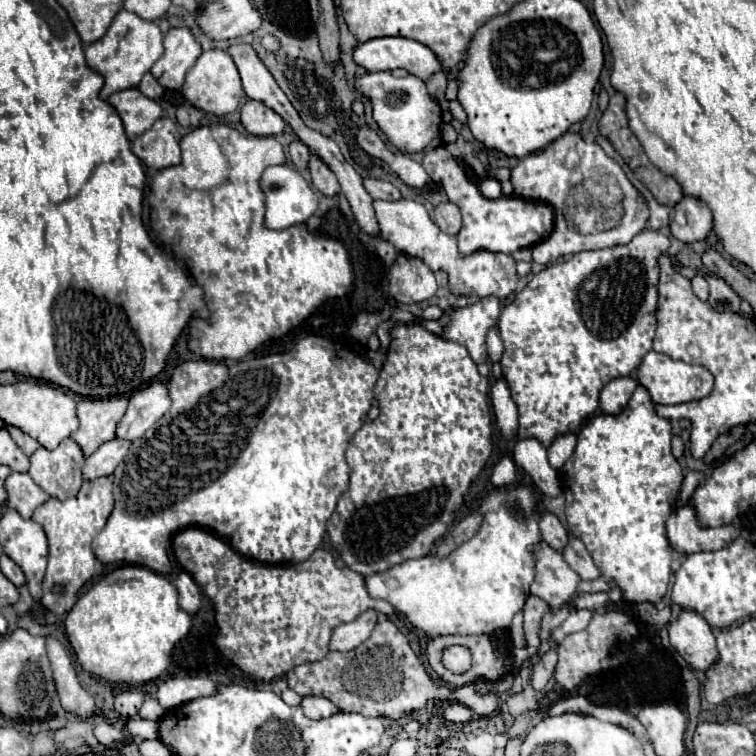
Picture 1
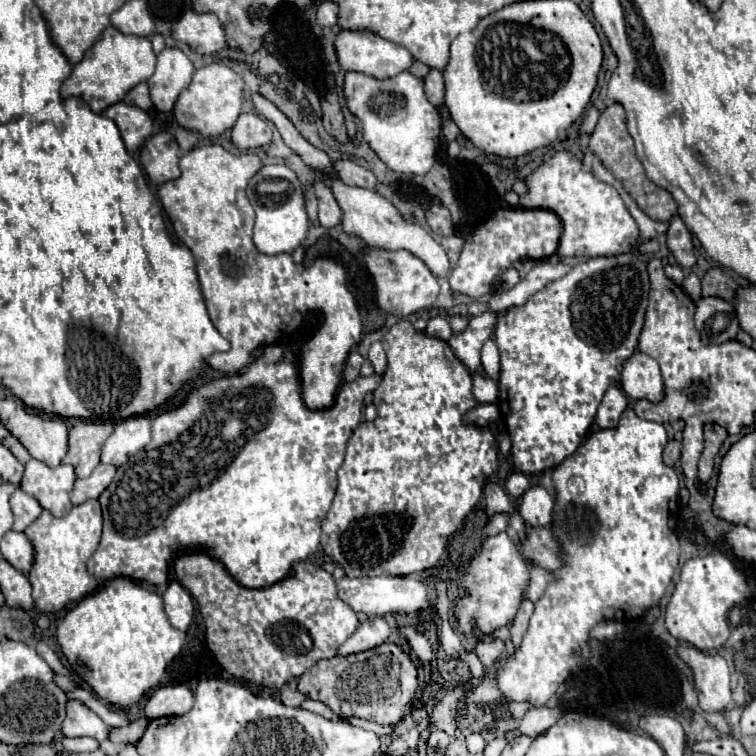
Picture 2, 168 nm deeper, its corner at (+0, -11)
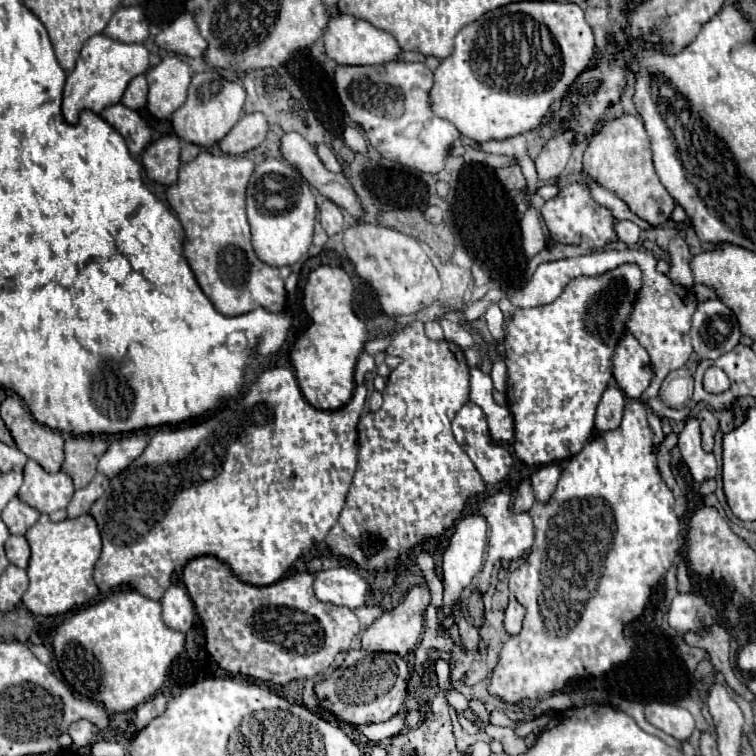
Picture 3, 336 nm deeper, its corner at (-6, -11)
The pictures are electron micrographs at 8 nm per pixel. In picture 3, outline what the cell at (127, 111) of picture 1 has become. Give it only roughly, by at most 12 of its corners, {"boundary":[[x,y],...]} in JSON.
{"boundary":[[124,104],[100,116],[122,134],[134,158],[152,140],[151,127],[138,110]]}

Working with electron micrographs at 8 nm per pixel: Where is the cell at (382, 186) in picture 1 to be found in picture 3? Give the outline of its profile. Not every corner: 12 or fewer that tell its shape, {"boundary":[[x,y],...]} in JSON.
{"boundary":[[326,146],[316,148],[330,172],[346,172],[342,160]]}

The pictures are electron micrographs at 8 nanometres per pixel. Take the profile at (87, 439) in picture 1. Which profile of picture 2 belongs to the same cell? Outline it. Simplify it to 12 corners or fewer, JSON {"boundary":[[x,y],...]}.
{"boundary":[[72,420],[66,464],[86,478],[100,464],[110,422]]}

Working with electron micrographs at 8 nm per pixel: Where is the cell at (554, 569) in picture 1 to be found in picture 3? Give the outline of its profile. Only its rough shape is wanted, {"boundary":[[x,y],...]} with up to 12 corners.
{"boundary":[[466,402],[452,422],[456,442],[486,485],[514,465],[494,446],[484,410]]}

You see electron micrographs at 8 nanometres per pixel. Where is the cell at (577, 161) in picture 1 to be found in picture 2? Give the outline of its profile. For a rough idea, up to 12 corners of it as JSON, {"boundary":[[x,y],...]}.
{"boundary":[[558,152],[528,178],[526,210],[562,220],[558,256],[628,252],[618,192]]}

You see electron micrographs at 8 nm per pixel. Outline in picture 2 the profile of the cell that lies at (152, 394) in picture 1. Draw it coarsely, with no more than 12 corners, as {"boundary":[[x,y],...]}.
{"boundary":[[150,416],[116,422],[102,464],[126,464],[152,438]]}

